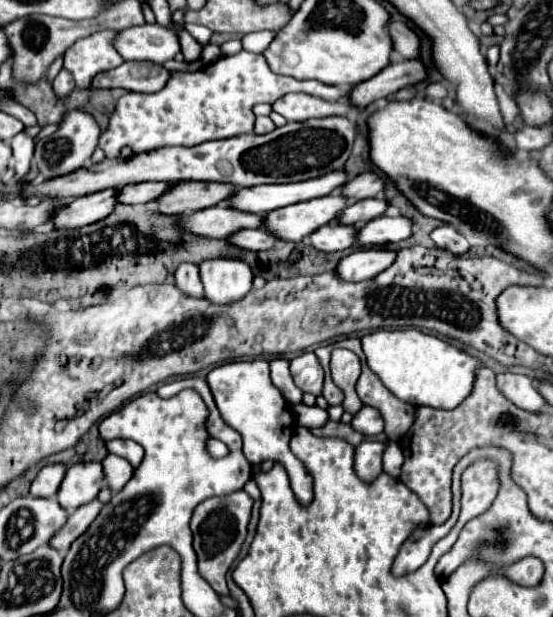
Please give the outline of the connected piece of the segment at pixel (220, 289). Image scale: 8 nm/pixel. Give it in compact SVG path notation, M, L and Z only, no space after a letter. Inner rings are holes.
M216 258L200 264L204 296L214 304L236 302L252 288L252 270L244 260Z

